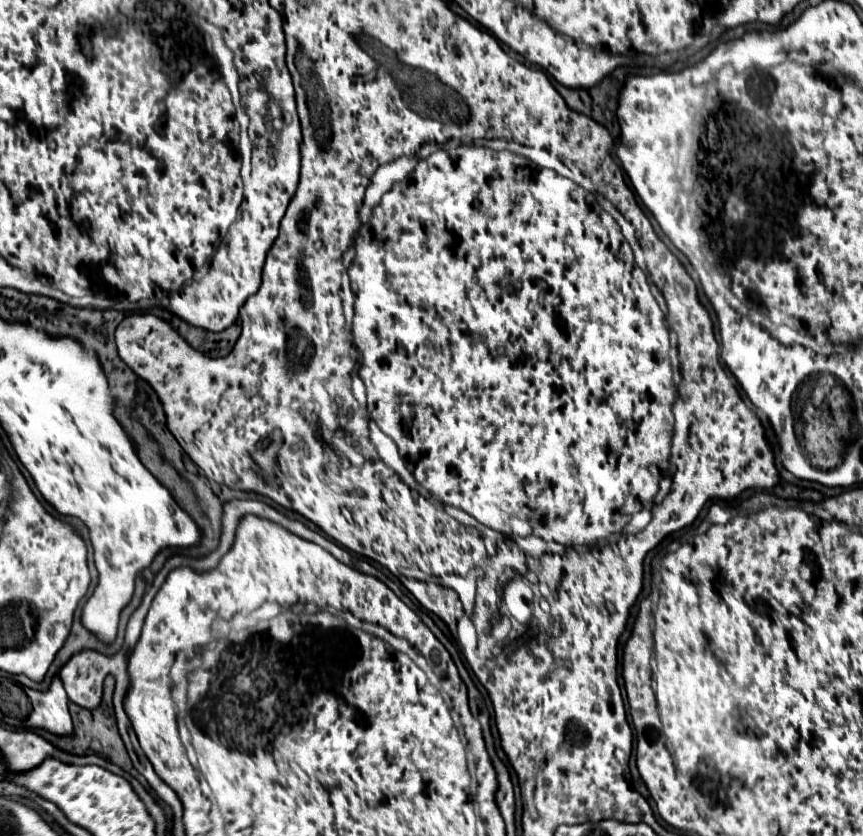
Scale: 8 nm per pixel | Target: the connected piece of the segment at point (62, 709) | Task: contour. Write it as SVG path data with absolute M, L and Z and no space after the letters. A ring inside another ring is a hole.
M55 677L53 679L55 685L51 685L45 693L27 689L27 695L31 699L31 713L25 721L25 729L51 729L55 731L55 735L65 737L73 733L73 723L71 723L71 715L69 715L69 703L65 689L61 685L61 679ZM35 715L35 717L31 717Z

